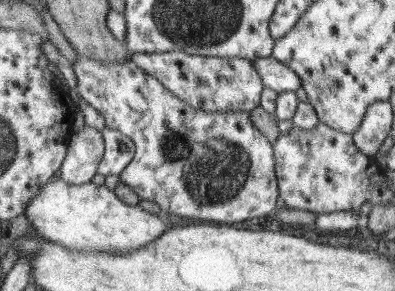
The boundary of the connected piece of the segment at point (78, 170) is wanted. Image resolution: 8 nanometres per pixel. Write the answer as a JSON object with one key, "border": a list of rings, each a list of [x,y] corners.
{"border":[[[84,125],[71,138],[60,175],[68,184],[80,186],[90,183],[98,173],[105,149],[103,132]]]}

